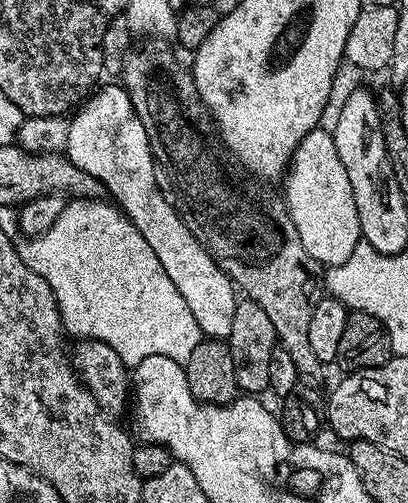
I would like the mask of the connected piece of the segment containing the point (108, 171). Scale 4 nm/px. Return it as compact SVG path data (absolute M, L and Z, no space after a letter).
M123 84L108 85L96 98L94 97L87 103L81 104L71 114L68 121L66 156L72 160L74 167L82 167L82 171L86 171L86 175L94 175L94 179L98 179L104 184L104 193L113 197L111 200L131 221L132 226L142 235L142 239L146 239L146 243L150 243L150 251L154 251L154 255L158 255L158 263L162 263L166 275L170 275L170 283L174 283L174 287L178 287L178 295L182 295L182 299L186 299L186 307L190 307L190 315L194 315L201 334L208 339L228 338L230 323L238 300L236 286L225 275L220 264L204 250L200 240L188 230L177 206L175 209L164 198L165 194L155 179L158 166L156 158L152 156L146 127L142 127L142 119L138 119L138 115L134 111L134 103L130 103Z

